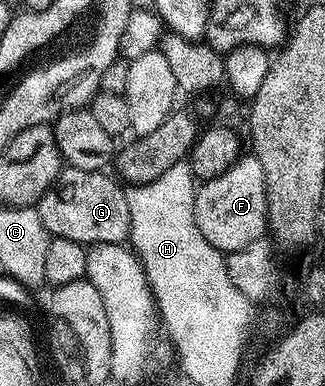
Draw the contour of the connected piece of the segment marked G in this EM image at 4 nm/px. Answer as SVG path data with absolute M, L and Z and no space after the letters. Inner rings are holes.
M67 166L46 194L39 197L38 210L45 230L52 236L69 238L73 242L92 244L122 244L130 237L131 219L124 185L106 171L86 172Z

